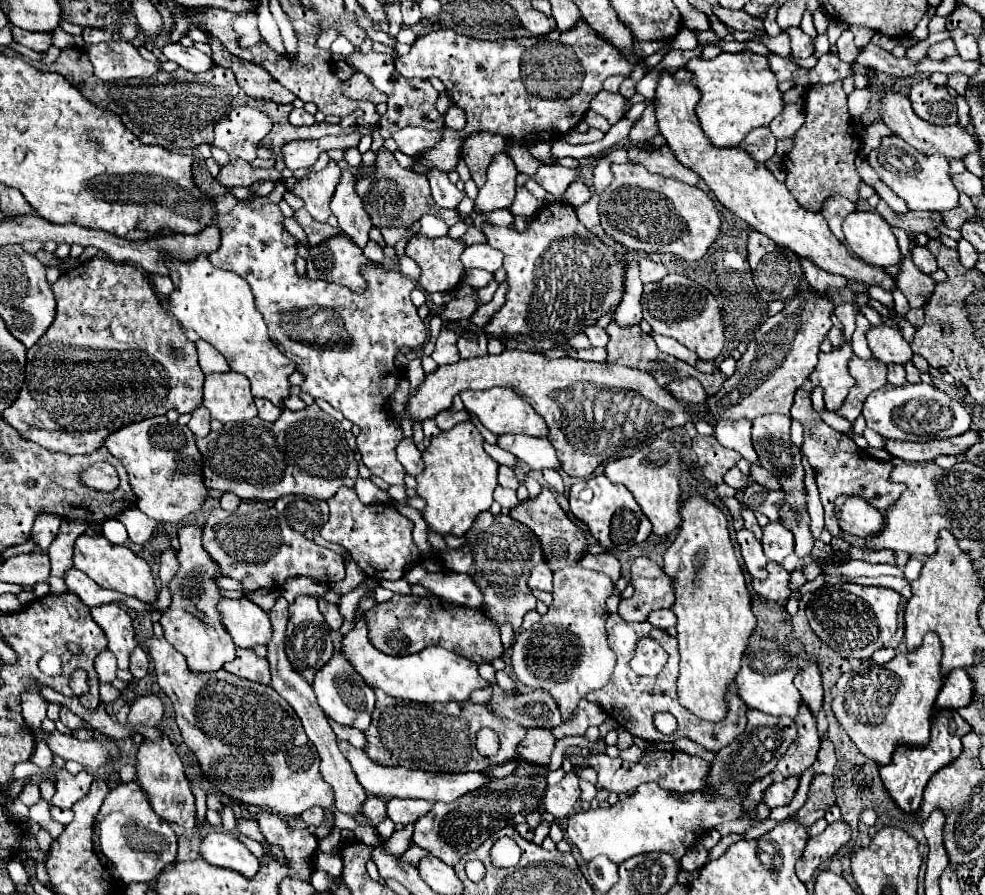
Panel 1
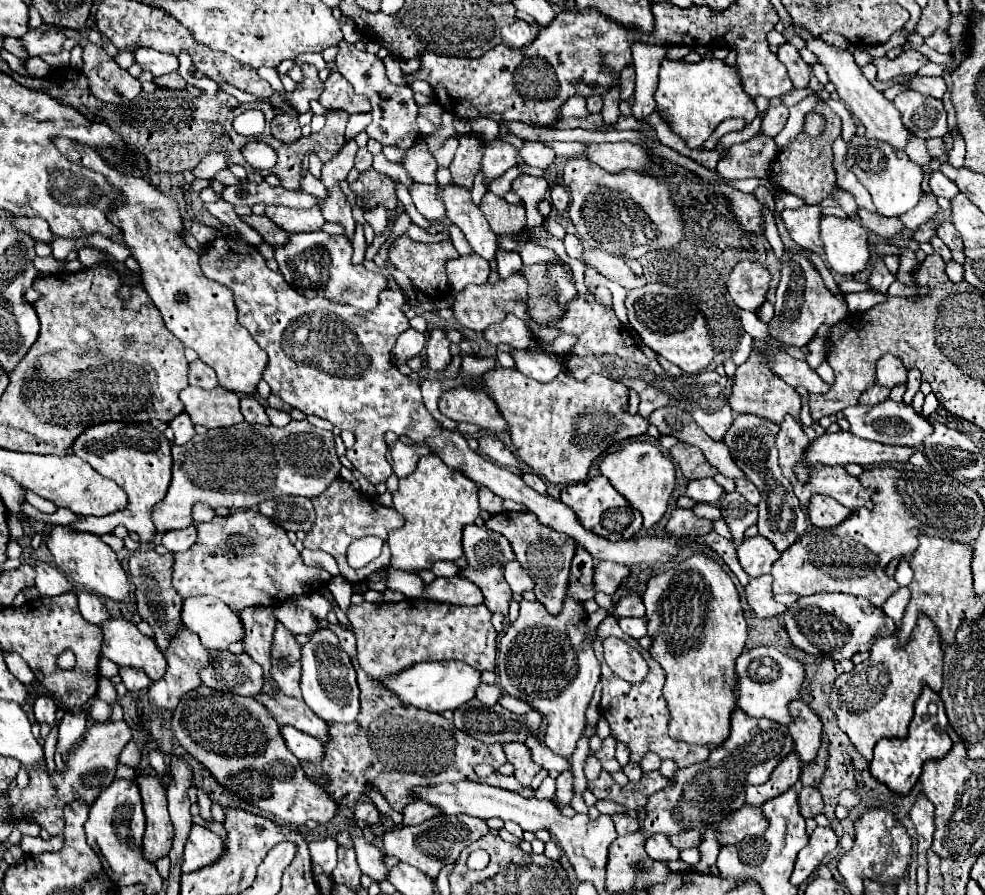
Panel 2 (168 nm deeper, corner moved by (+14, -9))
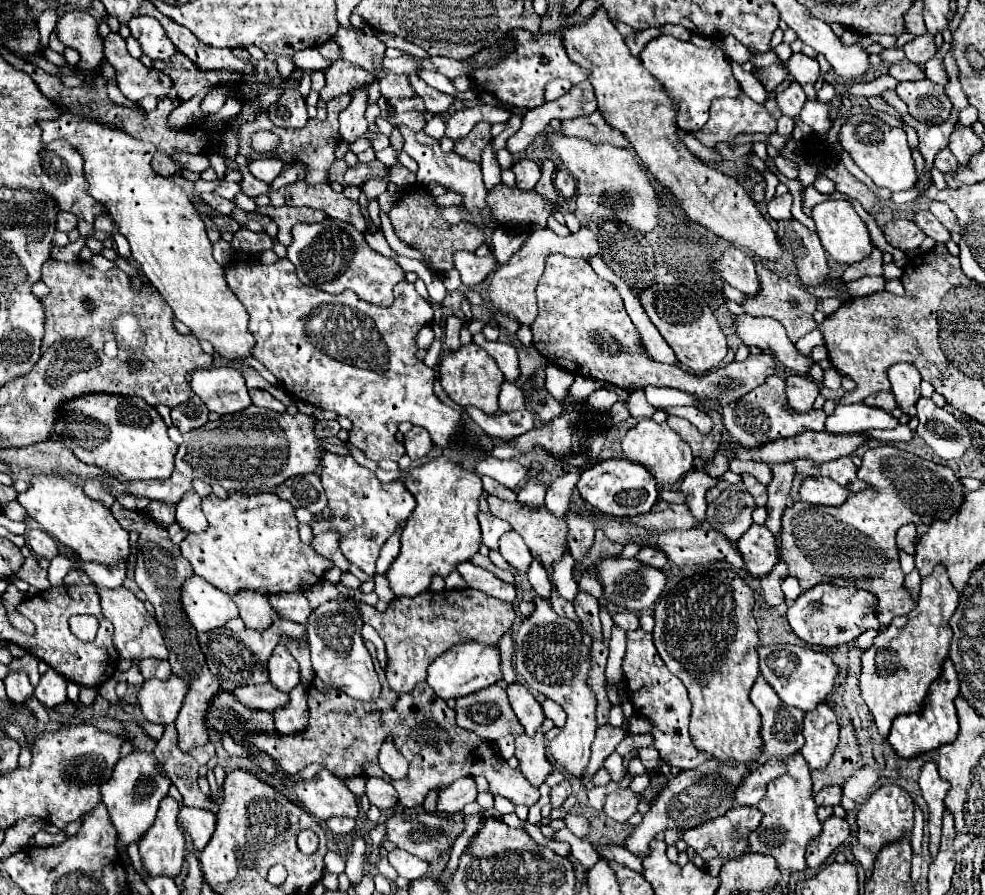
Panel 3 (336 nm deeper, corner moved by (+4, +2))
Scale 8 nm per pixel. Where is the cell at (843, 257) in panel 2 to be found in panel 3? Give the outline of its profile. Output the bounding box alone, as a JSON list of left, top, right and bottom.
[813,201,873,263]

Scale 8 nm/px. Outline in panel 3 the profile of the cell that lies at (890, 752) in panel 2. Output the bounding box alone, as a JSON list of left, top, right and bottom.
[887,659,959,759]

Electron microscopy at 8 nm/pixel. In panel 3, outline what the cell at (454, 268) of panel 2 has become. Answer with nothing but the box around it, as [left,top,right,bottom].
[453,251,497,287]

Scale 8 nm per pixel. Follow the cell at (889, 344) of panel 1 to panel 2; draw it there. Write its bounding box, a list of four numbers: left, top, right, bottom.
[875,354,907,388]

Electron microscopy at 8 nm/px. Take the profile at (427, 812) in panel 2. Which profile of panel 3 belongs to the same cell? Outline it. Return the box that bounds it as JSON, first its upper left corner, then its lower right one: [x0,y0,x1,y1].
[437,777,477,813]

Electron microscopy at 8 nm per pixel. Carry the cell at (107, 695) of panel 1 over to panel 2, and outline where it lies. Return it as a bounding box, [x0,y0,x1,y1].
[97,678,117,704]

